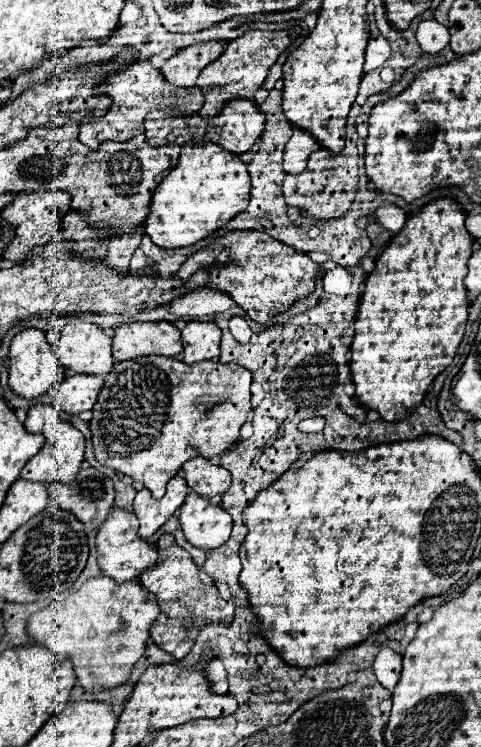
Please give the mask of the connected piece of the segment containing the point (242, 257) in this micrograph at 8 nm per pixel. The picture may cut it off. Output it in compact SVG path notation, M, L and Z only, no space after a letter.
M230 232L212 240L206 248L188 256L178 276L188 280L198 268L206 268L210 274L208 288L226 292L254 322L266 324L272 316L286 312L298 298L314 292L318 264L308 254L274 240L264 232Z

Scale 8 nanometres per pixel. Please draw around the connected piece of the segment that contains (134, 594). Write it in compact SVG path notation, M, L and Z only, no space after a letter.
M108 576L90 578L80 590L64 600L54 600L44 610L32 614L26 624L28 636L50 648L58 660L70 660L78 686L84 692L112 690L130 680L134 664L142 658L150 638L150 626L158 616L158 604L136 582L116 584Z

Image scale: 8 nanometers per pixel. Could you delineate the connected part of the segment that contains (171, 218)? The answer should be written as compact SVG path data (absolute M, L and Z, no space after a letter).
M192 142L182 148L178 164L158 184L146 218L146 234L160 248L192 246L246 210L248 200L250 176L246 164L216 144Z

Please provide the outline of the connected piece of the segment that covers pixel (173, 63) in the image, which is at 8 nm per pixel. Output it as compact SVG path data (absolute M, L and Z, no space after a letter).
M202 42L180 50L162 66L162 76L176 88L192 88L204 66L214 62L224 52L222 42Z

